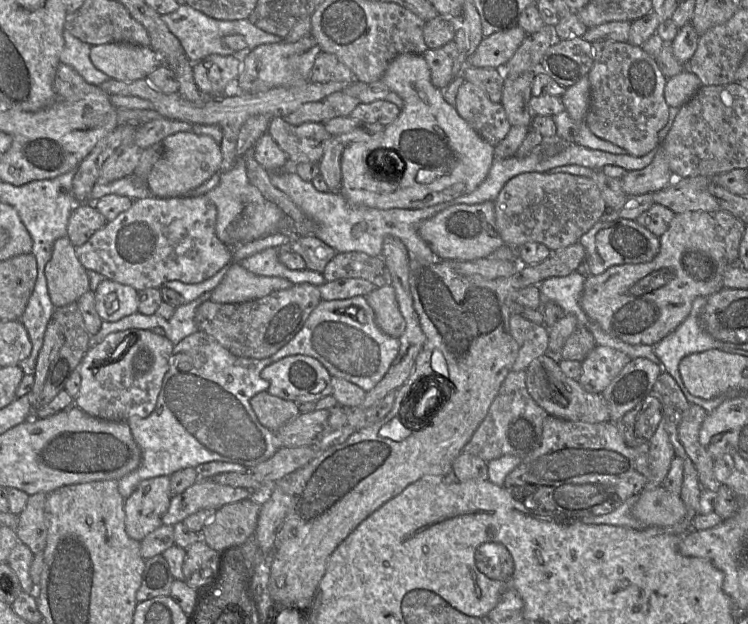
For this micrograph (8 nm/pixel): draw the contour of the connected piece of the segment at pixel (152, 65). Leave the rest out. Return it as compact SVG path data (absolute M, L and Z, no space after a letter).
M118 42L91 46L90 59L98 70L120 81L147 78L162 64L160 56L150 46Z

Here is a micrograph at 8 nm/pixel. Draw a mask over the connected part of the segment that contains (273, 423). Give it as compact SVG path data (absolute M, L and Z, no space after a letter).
M267 391L254 395L250 405L260 424L273 432L300 414L297 403L273 396Z

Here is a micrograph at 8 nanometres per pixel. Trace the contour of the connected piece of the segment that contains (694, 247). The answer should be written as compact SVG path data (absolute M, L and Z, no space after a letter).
M704 211L675 214L668 230L659 239L660 250L652 261L612 266L602 274L589 275L584 284L580 305L588 318L606 334L630 345L654 347L689 316L696 298L709 297L724 288L724 274L730 263L725 243L717 234L713 214Z

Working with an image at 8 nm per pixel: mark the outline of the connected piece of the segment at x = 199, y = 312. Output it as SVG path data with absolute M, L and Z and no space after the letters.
M294 284L291 288L241 303L205 301L196 310L195 323L198 330L212 336L233 355L263 359L275 354L301 330L321 300L318 286Z

